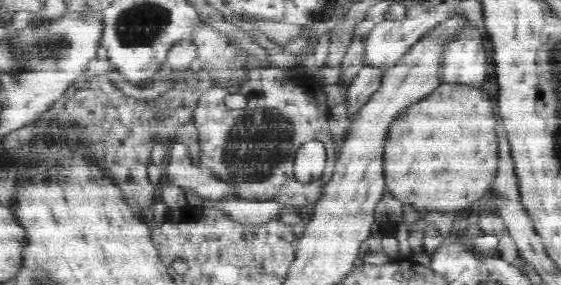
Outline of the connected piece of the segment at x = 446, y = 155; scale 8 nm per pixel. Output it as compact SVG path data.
M444 83L397 118L384 160L386 188L399 200L440 212L459 211L491 190L499 168L497 128L502 118L481 86Z

